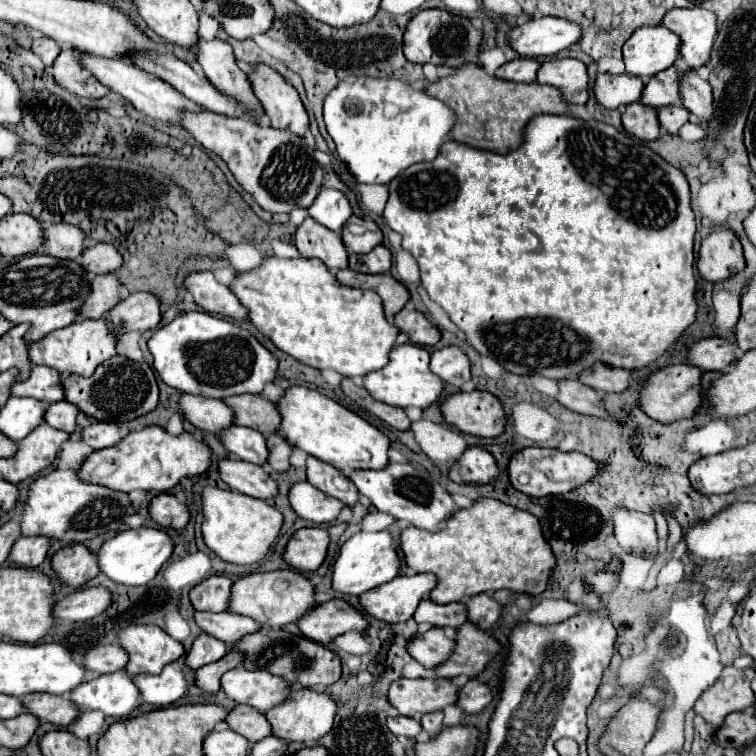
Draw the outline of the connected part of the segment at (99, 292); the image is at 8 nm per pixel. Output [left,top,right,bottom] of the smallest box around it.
[79,273,119,319]

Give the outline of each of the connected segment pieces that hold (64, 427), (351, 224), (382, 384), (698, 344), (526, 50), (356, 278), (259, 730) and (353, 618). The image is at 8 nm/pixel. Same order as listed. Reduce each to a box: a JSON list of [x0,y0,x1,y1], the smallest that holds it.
[[45,401,79,433],[341,217,383,253],[363,345,443,409],[687,337,735,371],[509,17,581,57],[337,269,409,319],[225,705,271,743],[297,599,367,645]]

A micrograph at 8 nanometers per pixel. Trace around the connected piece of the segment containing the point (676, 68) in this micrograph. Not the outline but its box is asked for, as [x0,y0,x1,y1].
[641,65,689,107]

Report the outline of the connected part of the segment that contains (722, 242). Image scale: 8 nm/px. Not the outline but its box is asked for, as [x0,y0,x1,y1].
[697,225,745,283]

